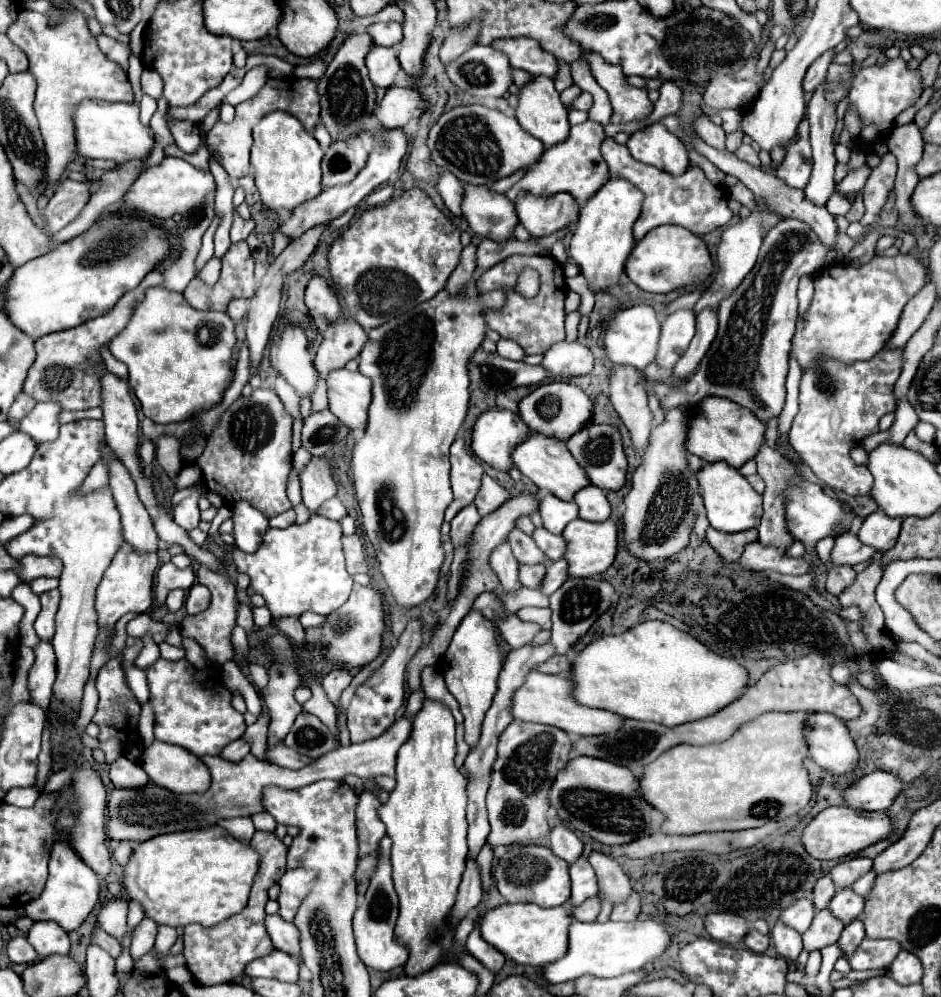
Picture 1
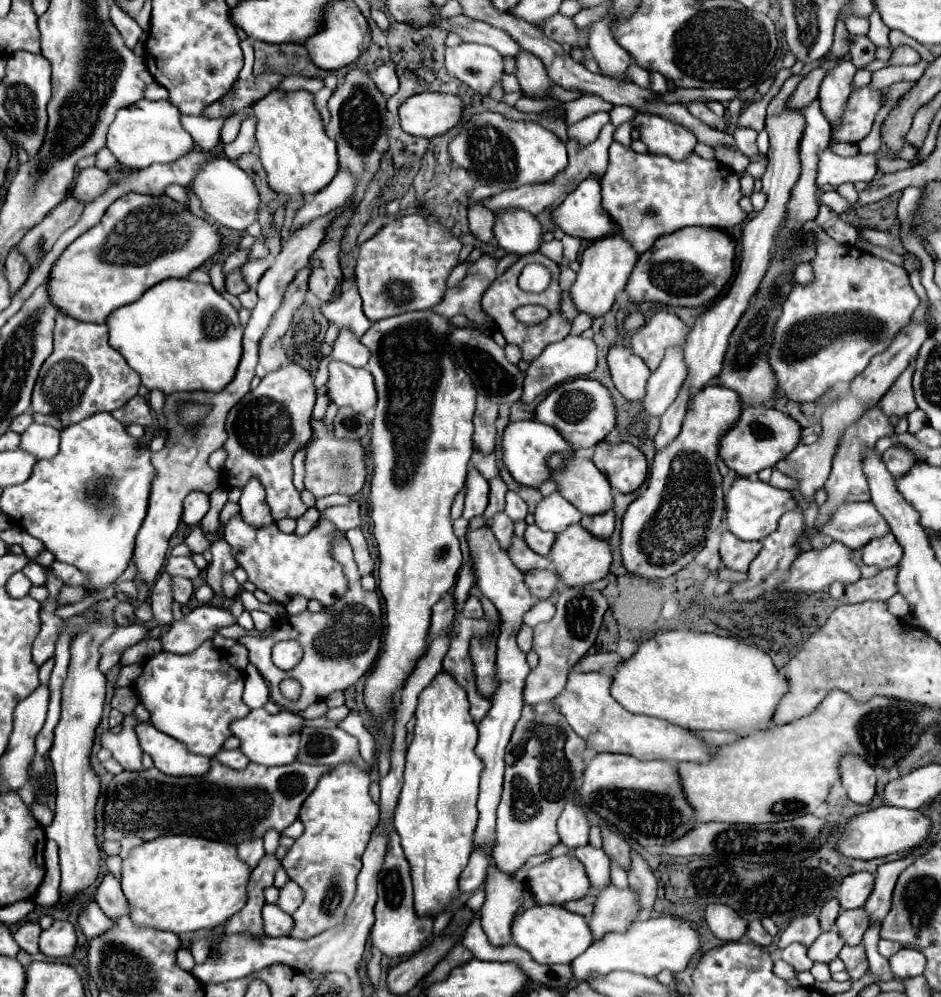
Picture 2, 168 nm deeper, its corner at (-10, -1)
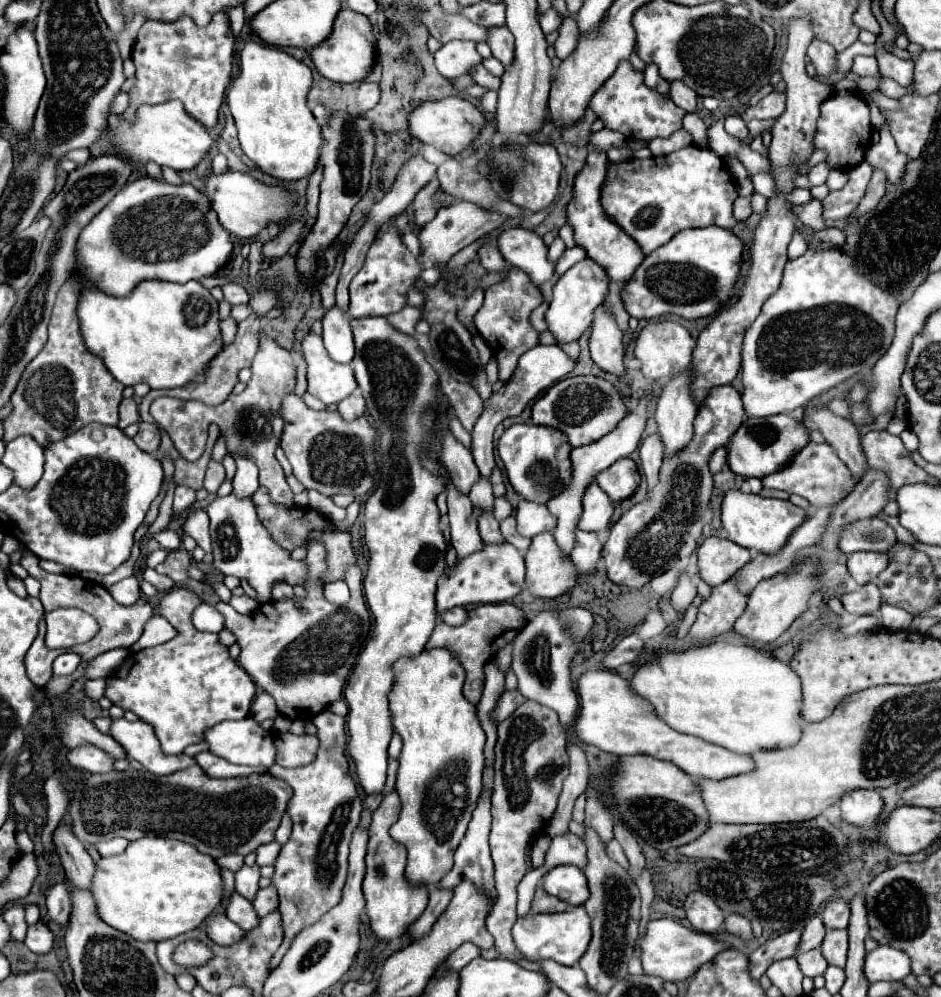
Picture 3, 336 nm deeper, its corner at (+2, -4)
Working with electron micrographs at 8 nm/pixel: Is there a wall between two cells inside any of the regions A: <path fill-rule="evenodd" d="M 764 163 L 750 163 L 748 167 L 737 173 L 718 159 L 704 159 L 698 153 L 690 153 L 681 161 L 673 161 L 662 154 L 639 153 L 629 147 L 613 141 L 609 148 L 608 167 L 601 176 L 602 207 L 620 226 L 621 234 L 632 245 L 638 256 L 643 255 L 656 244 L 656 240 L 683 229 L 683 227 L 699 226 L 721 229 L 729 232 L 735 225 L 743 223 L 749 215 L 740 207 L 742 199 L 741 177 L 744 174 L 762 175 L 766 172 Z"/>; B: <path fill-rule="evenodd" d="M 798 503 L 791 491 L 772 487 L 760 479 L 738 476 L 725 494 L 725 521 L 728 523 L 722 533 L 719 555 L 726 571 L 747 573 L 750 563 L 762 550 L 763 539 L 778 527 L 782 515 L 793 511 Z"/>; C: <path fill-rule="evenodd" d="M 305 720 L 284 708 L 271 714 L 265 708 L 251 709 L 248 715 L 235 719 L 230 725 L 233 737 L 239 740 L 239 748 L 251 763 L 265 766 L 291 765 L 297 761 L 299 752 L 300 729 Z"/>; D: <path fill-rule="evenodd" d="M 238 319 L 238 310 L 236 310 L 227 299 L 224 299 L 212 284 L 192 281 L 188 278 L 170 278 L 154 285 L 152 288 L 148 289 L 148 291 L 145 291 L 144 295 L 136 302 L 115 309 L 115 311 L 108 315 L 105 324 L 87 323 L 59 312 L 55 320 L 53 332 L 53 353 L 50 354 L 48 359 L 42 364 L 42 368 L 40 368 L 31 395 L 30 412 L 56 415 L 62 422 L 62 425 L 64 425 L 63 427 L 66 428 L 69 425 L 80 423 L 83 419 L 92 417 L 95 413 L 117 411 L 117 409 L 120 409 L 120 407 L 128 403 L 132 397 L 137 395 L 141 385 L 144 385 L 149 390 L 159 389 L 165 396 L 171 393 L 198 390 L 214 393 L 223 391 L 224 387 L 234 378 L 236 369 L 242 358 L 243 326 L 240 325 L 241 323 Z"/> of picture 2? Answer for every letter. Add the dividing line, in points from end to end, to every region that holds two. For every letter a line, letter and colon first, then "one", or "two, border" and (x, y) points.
A: one
B: two, border (725, 529), (728, 529), (738, 538), (760, 542)
C: one
D: two, border (105, 323), (109, 343), (123, 356), (125, 362), (139, 376), (141, 384)

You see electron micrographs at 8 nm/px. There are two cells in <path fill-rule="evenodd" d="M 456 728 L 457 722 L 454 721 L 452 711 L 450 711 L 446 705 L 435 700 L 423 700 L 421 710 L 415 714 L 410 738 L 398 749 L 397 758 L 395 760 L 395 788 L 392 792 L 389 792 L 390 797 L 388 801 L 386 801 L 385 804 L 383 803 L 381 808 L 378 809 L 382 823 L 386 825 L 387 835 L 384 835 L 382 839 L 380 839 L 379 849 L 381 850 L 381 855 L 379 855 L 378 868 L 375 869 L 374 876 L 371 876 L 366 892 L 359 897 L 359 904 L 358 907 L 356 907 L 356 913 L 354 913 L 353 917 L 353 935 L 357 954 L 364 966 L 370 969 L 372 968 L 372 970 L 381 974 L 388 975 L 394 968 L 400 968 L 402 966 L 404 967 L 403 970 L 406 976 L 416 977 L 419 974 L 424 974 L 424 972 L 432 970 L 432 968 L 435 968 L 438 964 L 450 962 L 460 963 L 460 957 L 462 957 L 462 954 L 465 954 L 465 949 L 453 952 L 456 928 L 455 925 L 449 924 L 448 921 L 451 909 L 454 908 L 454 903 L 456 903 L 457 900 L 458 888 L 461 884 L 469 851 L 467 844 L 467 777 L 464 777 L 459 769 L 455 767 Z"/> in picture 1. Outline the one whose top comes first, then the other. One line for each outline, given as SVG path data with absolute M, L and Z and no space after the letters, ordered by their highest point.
M423 700L421 710L415 714L410 738L398 749L395 760L395 788L390 797L378 809L382 823L386 825L391 845L391 869L393 886L398 895L399 915L394 937L397 943L408 950L408 960L403 966L404 974L416 977L445 963L460 963L465 949L453 952L456 935L455 925L449 924L448 917L456 903L458 888L465 870L467 844L467 777L455 767L456 741L452 711L435 700Z
M384 835L380 839L378 868L374 876L369 880L366 892L359 897L359 904L353 917L353 935L355 938L357 954L364 966L372 970L388 975L394 968L405 966L408 960L408 950L395 941L394 930L399 915L398 895L393 886L391 869L391 845L390 837Z

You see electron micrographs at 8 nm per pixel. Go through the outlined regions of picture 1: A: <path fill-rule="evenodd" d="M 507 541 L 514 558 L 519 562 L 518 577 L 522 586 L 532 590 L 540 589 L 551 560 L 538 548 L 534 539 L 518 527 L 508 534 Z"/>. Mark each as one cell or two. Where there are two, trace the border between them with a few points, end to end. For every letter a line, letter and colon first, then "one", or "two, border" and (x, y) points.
A: two, border (519, 565), (543, 563), (547, 566)

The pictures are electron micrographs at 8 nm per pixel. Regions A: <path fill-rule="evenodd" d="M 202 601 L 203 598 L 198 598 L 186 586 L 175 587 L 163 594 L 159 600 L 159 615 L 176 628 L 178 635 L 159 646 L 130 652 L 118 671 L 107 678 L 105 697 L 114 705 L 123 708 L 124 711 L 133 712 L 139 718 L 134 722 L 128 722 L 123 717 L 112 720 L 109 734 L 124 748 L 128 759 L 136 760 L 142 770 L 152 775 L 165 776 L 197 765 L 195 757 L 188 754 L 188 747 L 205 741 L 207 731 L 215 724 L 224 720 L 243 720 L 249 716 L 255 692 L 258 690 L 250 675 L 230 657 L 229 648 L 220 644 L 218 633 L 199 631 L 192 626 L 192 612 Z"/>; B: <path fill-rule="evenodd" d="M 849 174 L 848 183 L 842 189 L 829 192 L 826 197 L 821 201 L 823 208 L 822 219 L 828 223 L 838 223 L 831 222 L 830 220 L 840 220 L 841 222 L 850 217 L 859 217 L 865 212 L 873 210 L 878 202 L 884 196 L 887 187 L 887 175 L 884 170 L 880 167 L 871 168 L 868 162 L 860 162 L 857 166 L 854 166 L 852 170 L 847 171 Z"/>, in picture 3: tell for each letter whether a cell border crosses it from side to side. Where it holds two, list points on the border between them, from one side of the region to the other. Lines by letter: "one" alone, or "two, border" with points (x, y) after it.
A: two, border (139, 719), (153, 729), (161, 749), (165, 753), (179, 754), (186, 752)
B: two, border (871, 170), (869, 172), (866, 193), (852, 215)

